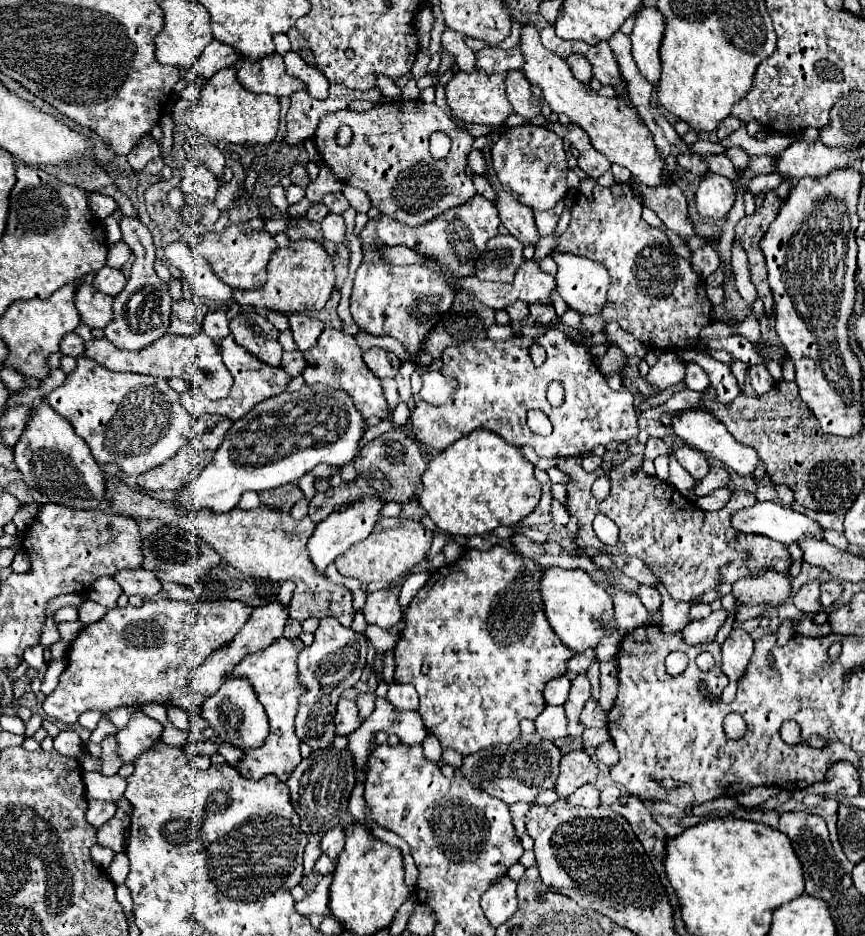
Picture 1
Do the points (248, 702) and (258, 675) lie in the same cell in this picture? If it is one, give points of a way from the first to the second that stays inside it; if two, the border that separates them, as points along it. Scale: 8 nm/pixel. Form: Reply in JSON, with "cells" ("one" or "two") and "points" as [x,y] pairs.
{"cells":"two","points":[[229,678],[240,676],[252,684],[253,690],[256,691],[256,695],[262,702],[268,716],[269,733],[265,738]]}

